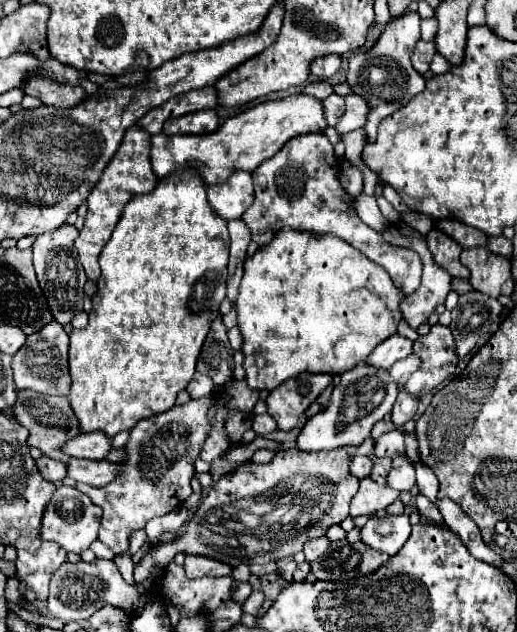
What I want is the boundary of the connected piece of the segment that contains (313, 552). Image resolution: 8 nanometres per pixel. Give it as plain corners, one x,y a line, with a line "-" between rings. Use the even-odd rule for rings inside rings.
322,536
322,538
316,538
316,540
308,540
306,544
304,544
304,556
306,556
306,562
314,562
318,556
322,556
324,552
326,552
326,548
328,548
328,538
326,536

